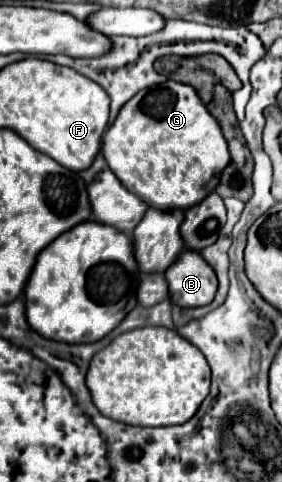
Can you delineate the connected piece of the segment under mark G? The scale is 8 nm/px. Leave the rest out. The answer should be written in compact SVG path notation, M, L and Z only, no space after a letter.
M165 81L163 85L143 89L129 103L125 103L115 123L107 129L103 137L103 155L111 171L129 191L139 195L139 199L147 205L163 211L185 211L201 203L209 193L217 189L217 183L221 181L221 171L229 163L229 147L225 143L225 137L221 135L219 123L209 115L195 89L177 81Z

